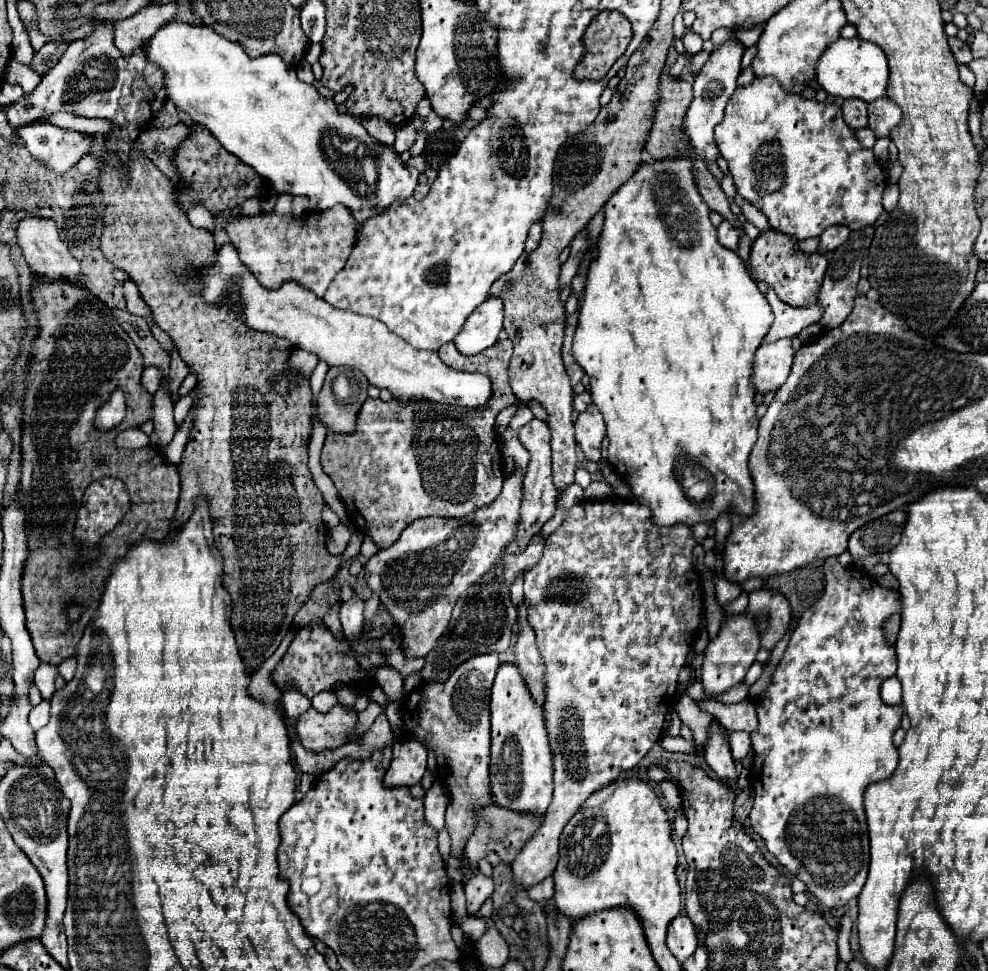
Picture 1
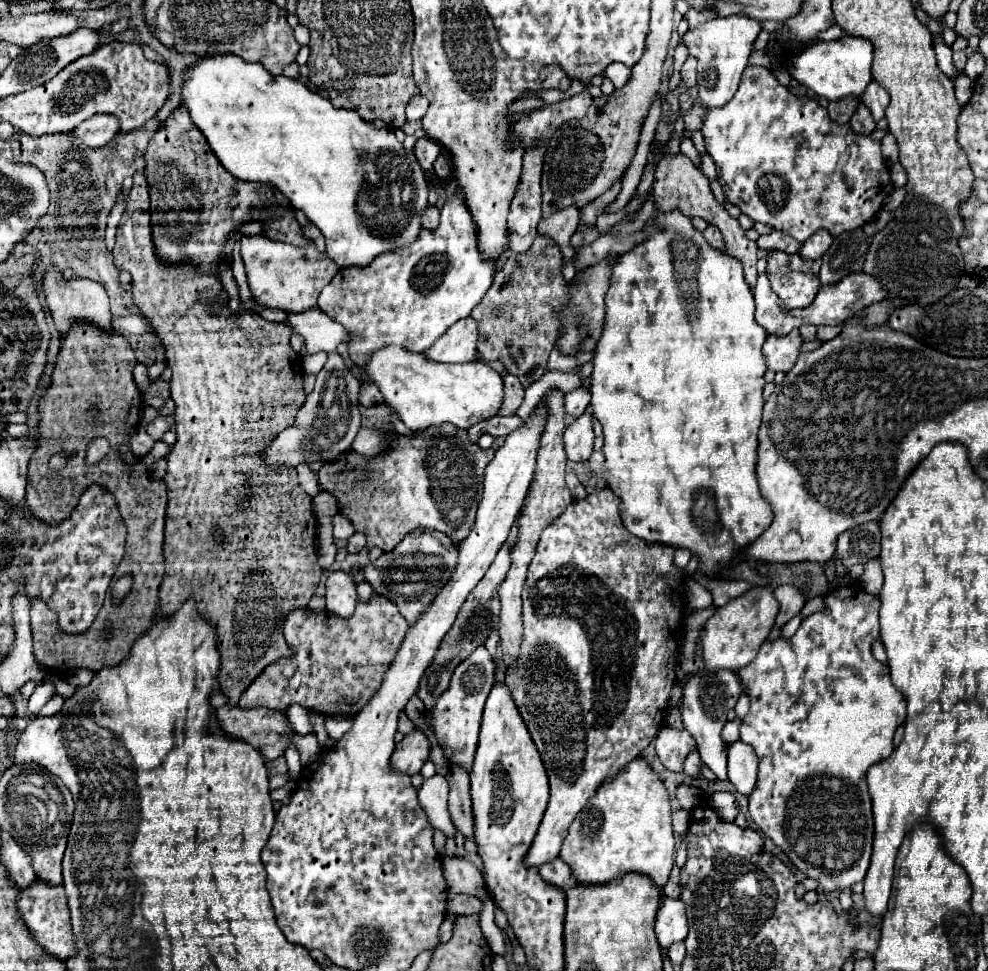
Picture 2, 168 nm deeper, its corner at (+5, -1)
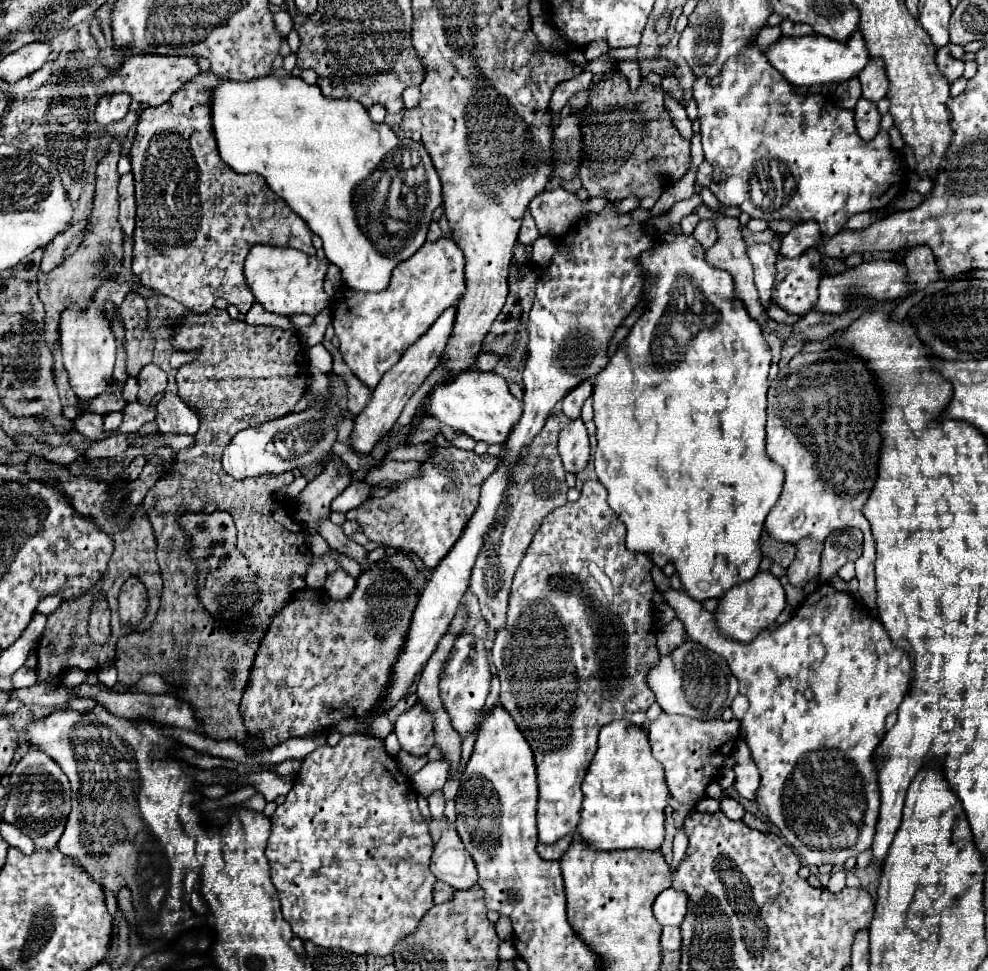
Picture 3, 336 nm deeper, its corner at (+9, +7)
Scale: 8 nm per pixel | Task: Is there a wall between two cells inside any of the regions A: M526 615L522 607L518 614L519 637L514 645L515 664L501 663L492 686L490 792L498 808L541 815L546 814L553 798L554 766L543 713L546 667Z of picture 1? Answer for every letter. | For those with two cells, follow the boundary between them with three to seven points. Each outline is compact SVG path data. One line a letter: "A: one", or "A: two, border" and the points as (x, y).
A: two, border (515, 663), (528, 688), (529, 694), (543, 708)

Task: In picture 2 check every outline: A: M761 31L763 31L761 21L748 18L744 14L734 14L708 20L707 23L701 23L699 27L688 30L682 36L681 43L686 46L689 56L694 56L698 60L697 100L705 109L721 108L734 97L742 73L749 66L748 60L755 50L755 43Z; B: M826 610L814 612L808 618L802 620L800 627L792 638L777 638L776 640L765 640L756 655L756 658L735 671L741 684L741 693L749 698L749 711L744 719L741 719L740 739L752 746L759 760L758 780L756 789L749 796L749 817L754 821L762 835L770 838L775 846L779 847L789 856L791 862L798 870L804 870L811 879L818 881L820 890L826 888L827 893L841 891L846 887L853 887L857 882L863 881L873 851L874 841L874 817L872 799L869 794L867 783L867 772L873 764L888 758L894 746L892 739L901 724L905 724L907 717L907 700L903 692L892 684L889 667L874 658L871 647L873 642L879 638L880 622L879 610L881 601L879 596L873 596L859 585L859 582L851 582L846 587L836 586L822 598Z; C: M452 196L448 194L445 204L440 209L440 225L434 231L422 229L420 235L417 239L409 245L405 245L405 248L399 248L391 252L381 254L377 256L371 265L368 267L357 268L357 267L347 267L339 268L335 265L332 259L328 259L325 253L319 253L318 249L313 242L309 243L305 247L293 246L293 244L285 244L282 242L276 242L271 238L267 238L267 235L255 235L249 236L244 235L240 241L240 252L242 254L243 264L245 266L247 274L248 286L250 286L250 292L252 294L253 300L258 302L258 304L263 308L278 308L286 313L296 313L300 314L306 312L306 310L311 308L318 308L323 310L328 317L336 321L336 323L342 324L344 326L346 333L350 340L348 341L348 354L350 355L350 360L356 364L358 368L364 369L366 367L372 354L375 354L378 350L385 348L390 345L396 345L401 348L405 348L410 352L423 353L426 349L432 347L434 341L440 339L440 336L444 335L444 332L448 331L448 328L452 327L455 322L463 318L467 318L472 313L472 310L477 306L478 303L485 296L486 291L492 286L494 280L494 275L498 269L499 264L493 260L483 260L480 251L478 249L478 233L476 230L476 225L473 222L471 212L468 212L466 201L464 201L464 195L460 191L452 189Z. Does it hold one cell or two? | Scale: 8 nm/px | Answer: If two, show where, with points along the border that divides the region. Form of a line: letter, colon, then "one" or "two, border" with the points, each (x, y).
A: one
B: one
C: two, border (340, 268), (321, 289), (317, 298), (317, 307)

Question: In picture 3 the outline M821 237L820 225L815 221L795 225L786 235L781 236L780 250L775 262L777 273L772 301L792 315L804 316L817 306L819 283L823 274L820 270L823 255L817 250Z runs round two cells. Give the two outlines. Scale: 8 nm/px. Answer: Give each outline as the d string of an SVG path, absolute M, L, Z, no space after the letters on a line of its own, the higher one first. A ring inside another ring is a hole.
M808 221L795 225L786 235L781 236L779 253L788 258L797 258L810 248L817 247L822 235L820 225Z
M817 247L797 258L777 253L772 301L790 314L806 315L817 306L823 255Z

